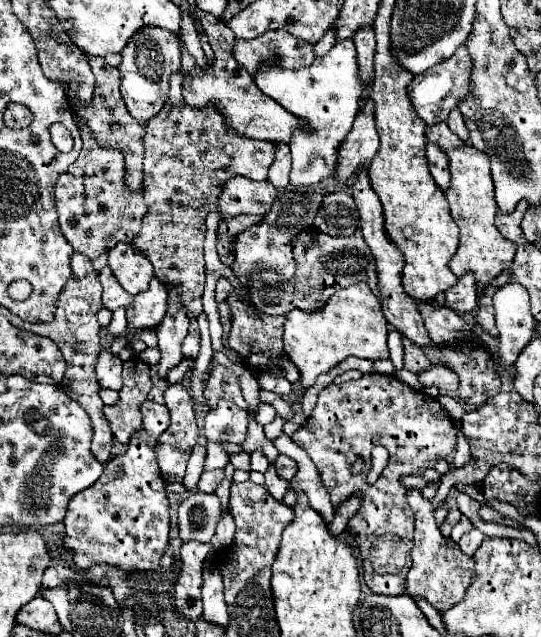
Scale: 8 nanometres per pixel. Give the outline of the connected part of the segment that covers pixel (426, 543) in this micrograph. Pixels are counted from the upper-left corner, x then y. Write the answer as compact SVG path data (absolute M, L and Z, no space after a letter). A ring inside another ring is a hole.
M410 490L408 498L410 498L410 506L416 514L416 536L414 536L414 548L410 552L412 566L406 574L406 594L410 598L420 596L420 598L428 600L438 612L444 612L464 598L466 586L470 586L470 582L474 578L474 560L470 556L466 556L458 548L456 542L452 542L450 538L444 538L440 534L440 530L436 528L436 522L434 522L432 502L424 500L420 490Z

